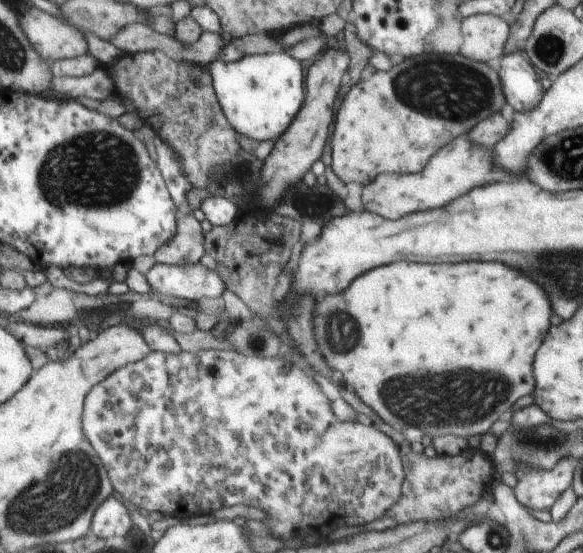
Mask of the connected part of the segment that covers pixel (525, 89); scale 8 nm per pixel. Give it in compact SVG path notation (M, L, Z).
M512 52L502 56L497 73L505 102L514 110L531 111L538 106L545 90L540 85L539 73L523 53Z

